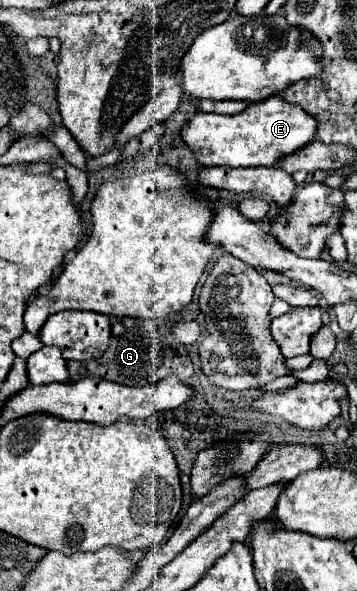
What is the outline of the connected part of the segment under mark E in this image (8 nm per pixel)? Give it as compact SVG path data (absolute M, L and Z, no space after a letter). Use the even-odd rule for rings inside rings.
M279 96L267 98L267 102L251 102L243 112L233 116L195 112L187 124L179 130L181 140L193 152L201 166L275 166L275 162L287 154L293 154L301 146L313 140L317 122L305 114L301 106L283 102Z

